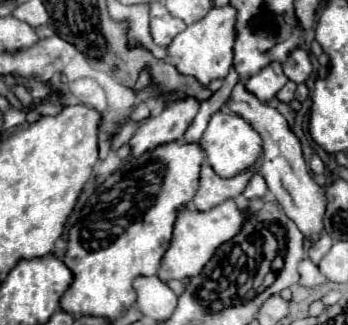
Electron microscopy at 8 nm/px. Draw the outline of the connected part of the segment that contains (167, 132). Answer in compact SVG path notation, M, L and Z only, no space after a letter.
M194 96L172 100L164 108L162 114L144 122L136 130L136 134L130 138L132 154L142 156L146 150L150 152L162 144L182 140L182 136L184 136L188 124L192 122L192 118L196 116L198 108L200 108L200 102Z

